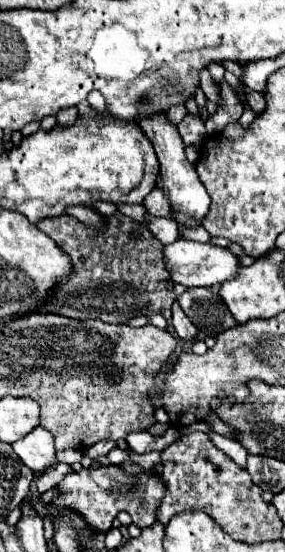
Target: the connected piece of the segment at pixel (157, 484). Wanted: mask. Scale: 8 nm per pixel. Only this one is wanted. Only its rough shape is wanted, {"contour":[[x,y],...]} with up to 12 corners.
{"contour":[[122,466],[70,472],[52,502],[98,532],[120,510],[138,528],[156,522],[162,476]]}

